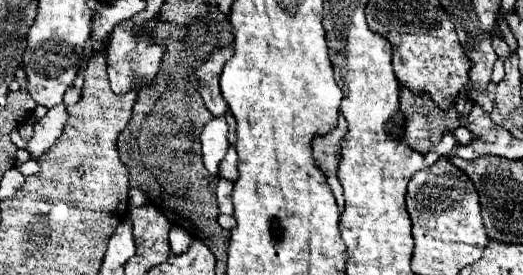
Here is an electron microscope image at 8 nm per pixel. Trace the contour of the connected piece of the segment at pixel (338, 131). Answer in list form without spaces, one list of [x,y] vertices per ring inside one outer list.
[[[340,115],[338,127],[332,133],[328,133],[326,137],[314,139],[314,157],[318,159],[326,177],[330,177],[330,173],[332,173],[332,191],[334,191],[340,211],[344,209],[344,197],[342,197],[342,185],[338,181],[338,163],[340,163],[340,143],[342,143],[346,131],[348,131],[348,123]]]

